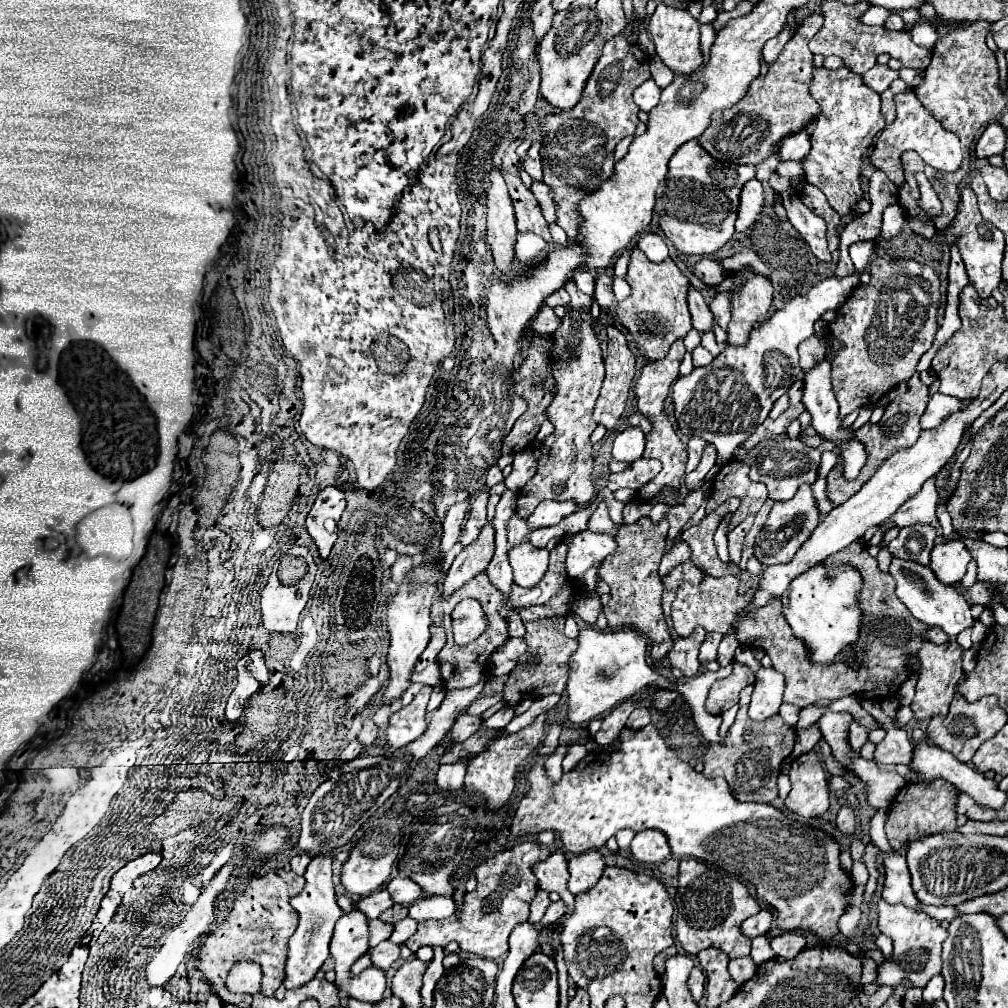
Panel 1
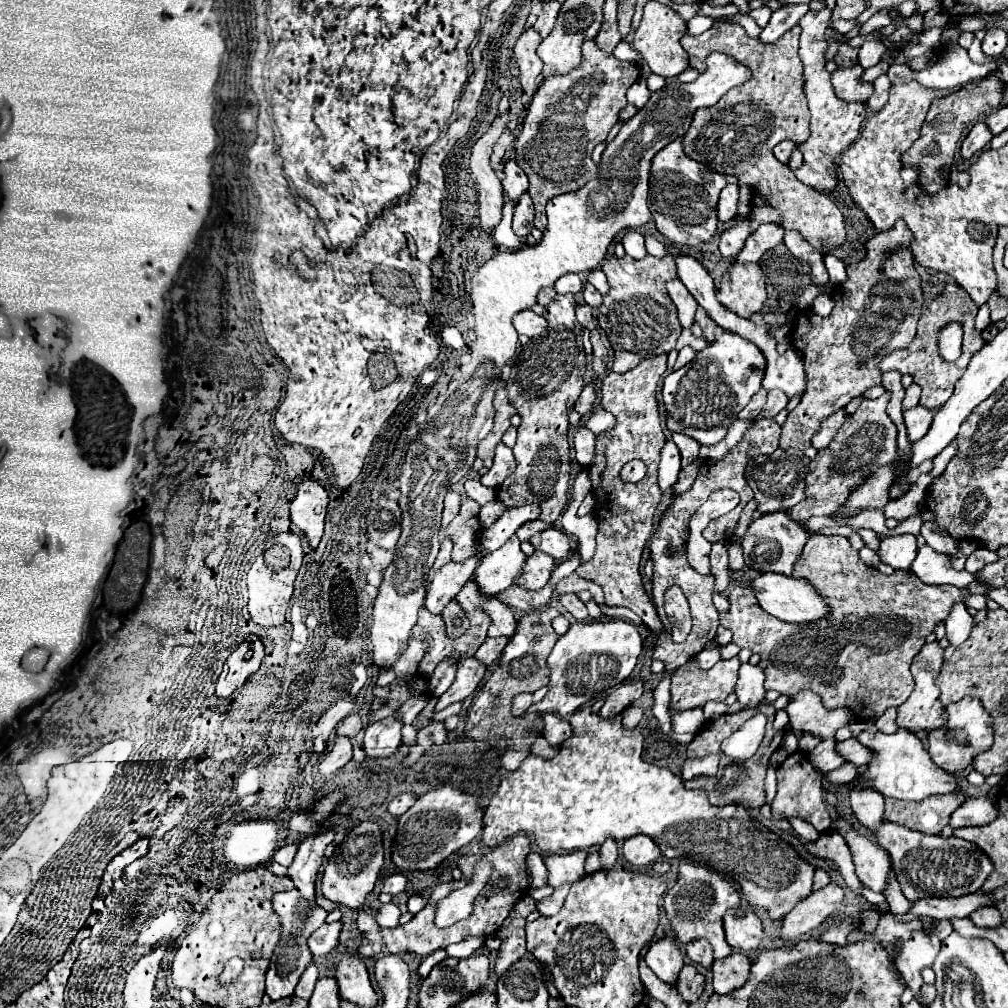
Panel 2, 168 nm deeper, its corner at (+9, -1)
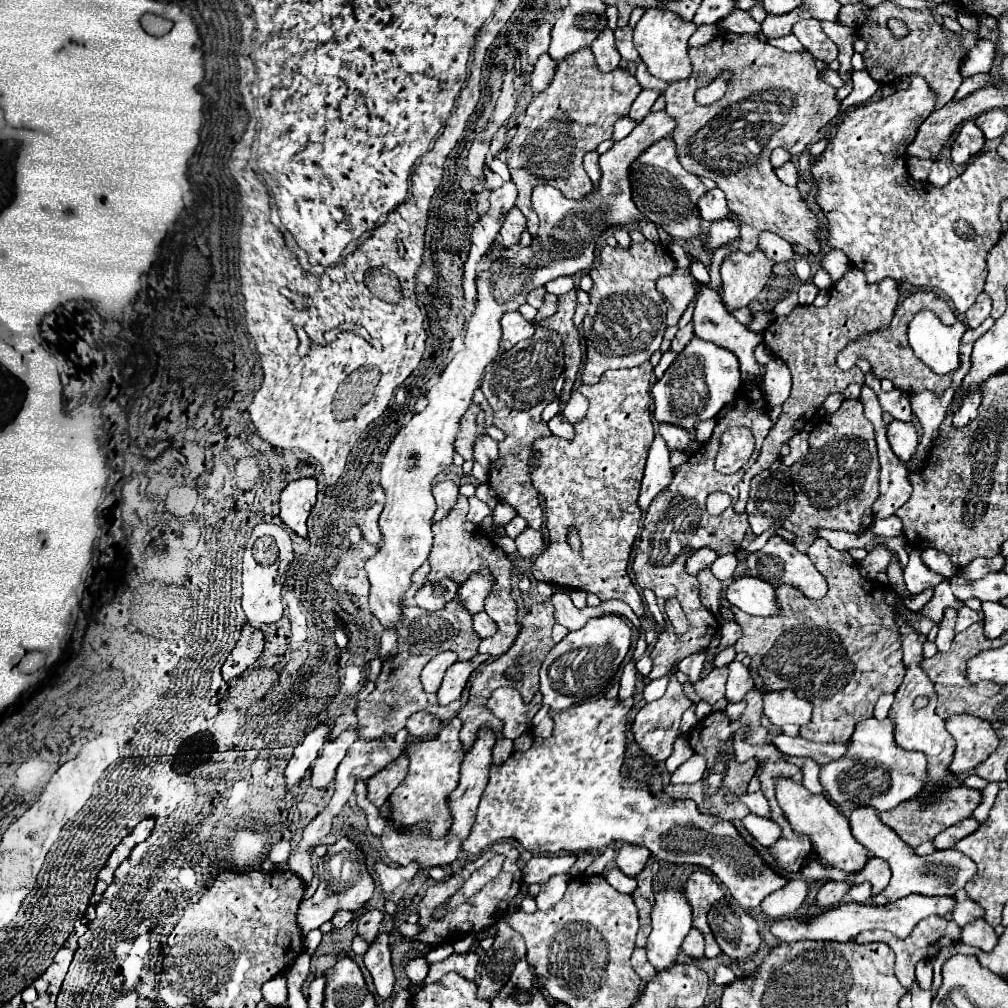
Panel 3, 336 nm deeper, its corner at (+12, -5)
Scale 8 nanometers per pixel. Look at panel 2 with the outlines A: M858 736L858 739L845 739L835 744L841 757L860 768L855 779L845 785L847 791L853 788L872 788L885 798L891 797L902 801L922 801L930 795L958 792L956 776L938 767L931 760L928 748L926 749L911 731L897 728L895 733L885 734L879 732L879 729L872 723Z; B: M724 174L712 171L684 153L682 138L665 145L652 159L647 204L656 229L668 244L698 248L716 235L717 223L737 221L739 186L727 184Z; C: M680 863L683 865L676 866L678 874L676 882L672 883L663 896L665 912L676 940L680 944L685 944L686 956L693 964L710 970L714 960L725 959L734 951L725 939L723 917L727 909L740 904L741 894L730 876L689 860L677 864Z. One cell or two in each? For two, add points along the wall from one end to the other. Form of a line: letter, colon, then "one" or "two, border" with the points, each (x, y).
A: two, border (858, 739), (870, 750), (871, 754), (871, 758), (860, 769)
B: two, border (728, 184), (718, 194), (716, 204), (718, 221)
C: two, border (685, 944), (689, 940), (700, 936), (705, 937), (711, 945), (712, 957), (714, 959)

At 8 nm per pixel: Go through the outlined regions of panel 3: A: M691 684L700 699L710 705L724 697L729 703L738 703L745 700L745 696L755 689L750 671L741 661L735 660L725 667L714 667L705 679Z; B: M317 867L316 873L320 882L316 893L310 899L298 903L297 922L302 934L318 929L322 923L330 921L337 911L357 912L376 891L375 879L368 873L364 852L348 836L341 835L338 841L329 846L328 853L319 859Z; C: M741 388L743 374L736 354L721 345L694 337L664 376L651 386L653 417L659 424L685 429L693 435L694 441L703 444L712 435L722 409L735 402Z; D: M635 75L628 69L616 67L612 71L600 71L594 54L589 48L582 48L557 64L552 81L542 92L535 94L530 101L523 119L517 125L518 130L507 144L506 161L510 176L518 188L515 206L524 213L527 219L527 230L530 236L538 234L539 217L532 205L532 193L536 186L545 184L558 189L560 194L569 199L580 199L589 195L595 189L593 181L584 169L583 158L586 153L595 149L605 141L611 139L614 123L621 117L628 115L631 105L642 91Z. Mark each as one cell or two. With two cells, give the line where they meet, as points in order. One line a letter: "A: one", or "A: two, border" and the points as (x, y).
A: two, border (729, 665), (725, 682), (725, 696)
B: one
C: two, border (718, 418), (700, 420), (695, 425), (693, 434)
D: one

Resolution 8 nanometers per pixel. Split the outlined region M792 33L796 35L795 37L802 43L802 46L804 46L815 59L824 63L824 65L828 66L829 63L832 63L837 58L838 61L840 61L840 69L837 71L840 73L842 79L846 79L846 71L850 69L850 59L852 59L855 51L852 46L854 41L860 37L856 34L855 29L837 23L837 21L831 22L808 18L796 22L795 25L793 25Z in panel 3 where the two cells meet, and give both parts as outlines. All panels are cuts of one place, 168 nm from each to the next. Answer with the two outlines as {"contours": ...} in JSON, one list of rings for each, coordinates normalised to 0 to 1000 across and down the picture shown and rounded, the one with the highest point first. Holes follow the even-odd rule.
{"contours":[[[[802,18],[790,22],[787,25],[786,33],[796,43],[809,59],[822,64],[831,55],[831,49],[828,42],[819,37],[814,29],[813,22],[811,19]]],[[[813,20],[813,22],[819,37],[828,42],[831,49],[830,59],[833,61],[833,68],[830,70],[835,78],[839,78],[839,70],[843,68],[843,59],[845,59],[848,51],[845,46],[853,36],[849,34],[848,29],[830,23],[830,21]]]]}

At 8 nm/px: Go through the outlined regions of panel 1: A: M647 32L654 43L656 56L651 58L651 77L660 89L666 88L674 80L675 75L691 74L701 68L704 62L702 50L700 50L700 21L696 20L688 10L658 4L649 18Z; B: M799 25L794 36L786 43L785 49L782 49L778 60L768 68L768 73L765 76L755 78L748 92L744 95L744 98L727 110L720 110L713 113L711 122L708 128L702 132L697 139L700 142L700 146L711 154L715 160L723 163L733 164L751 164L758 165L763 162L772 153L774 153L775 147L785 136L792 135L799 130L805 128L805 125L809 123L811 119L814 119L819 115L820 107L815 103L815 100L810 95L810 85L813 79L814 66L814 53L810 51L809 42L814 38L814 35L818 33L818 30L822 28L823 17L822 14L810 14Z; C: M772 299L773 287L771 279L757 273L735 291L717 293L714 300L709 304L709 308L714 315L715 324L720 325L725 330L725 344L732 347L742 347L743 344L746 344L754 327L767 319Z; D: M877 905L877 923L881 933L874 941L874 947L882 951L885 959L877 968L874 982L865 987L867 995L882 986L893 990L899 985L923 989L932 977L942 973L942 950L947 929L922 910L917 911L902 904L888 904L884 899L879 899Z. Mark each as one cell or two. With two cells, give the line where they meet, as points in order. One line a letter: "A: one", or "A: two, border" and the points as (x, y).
A: two, border (656, 55), (665, 64), (675, 74)
B: one
C: two, border (734, 291), (730, 295), (730, 319), (725, 330)
D: two, border (880, 933), (884, 933), (891, 940), (893, 946), (891, 954), (885, 958)

